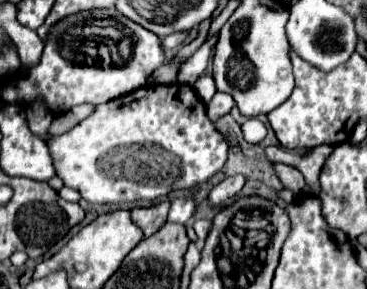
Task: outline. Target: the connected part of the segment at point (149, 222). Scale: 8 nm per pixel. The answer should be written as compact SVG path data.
M161 201L161 203L151 205L151 207L133 207L131 209L131 219L137 225L141 225L145 237L151 237L161 225L165 225L169 205L171 205L169 201Z

